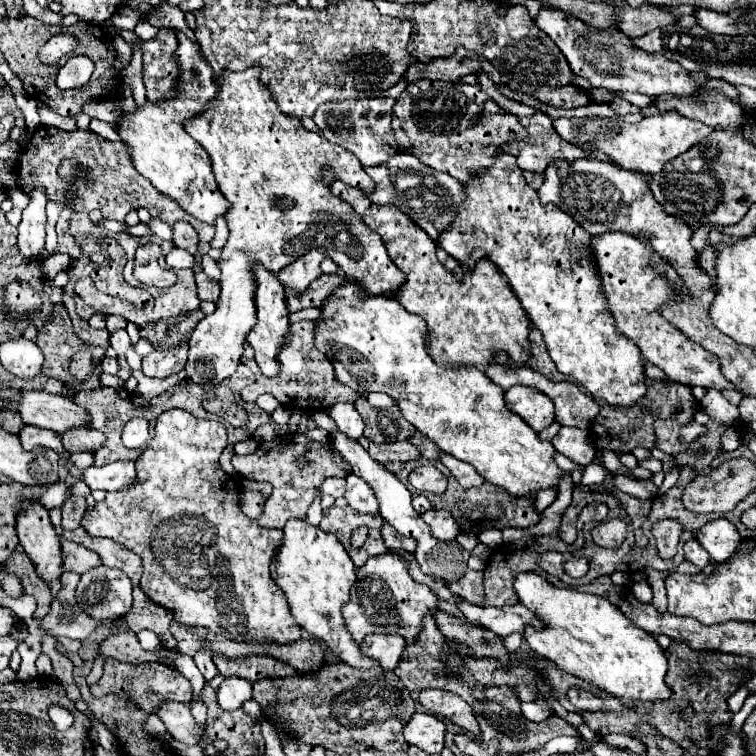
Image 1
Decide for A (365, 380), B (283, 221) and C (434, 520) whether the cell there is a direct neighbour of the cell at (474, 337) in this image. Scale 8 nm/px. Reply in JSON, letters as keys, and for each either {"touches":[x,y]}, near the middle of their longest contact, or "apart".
{"A":{"touches":[427,338]},"B":{"touches":[387,254]},"C":"apart"}

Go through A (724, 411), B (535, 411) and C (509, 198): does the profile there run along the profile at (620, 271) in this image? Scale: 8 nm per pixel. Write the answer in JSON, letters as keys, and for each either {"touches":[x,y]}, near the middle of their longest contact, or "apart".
{"A":{"touches":[714,388]},"B":"apart","C":{"touches":[608,304]}}

